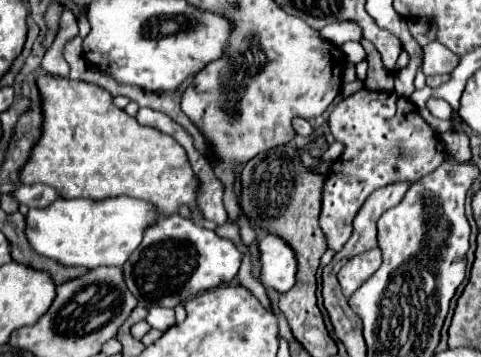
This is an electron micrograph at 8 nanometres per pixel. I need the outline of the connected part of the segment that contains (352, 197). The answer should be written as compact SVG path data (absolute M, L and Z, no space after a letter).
M360 90L338 102L328 126L334 140L344 144L344 150L326 174L318 222L328 248L338 252L352 234L356 212L374 190L394 182L420 180L444 162L446 148L438 132L422 120L416 104L410 98L396 96L396 92Z

